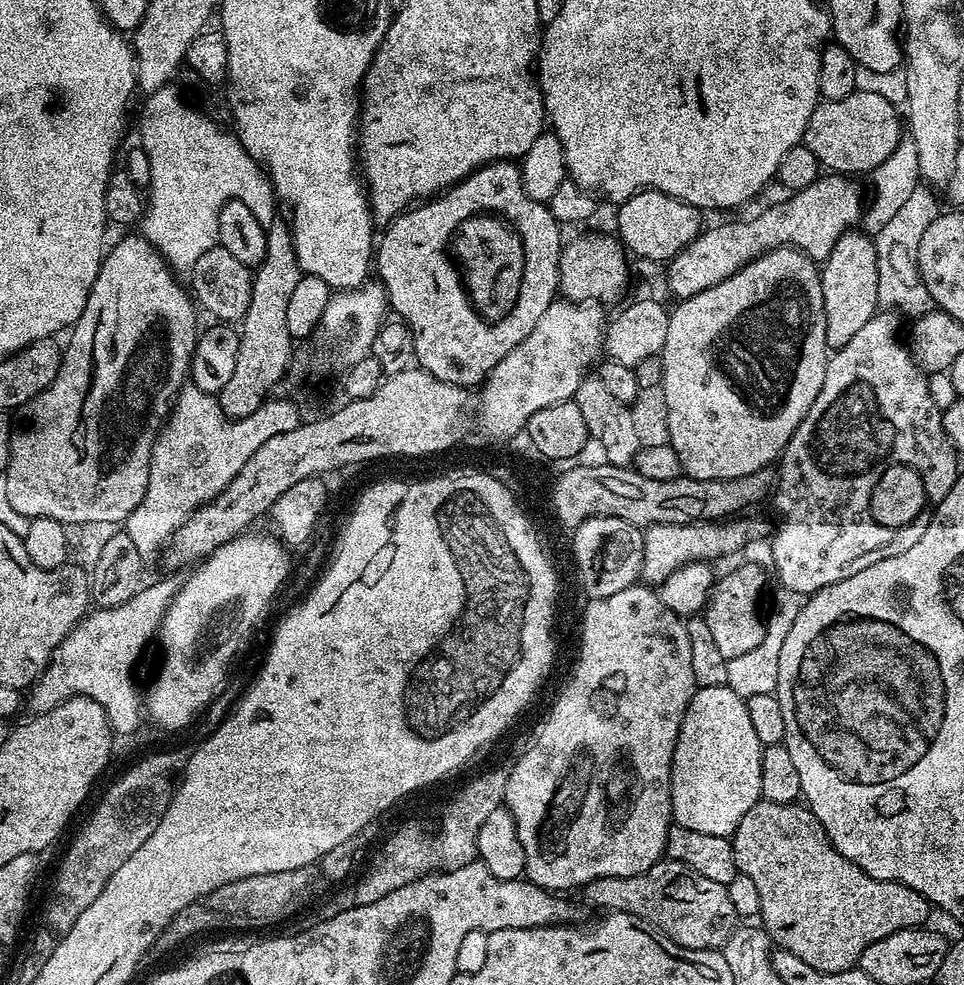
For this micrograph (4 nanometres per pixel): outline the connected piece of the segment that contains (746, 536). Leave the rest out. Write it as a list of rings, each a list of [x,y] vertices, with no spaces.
[[[740,518],[727,522],[697,522],[694,524],[650,524],[643,529],[642,545],[638,567],[643,583],[660,586],[670,578],[672,572],[690,563],[713,562],[719,556],[739,553],[750,539],[750,533]]]

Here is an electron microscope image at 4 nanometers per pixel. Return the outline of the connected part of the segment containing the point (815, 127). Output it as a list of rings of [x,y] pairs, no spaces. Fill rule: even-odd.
[[[859,90],[846,98],[821,99],[814,114],[810,114],[810,122],[806,122],[802,143],[810,150],[810,154],[814,154],[814,158],[818,158],[821,169],[829,173],[871,174],[900,144],[902,116],[896,112],[899,112],[897,105],[886,102],[886,98]]]

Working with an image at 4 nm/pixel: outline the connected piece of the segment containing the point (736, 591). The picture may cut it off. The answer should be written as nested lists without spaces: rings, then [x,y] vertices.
[[[743,562],[733,572],[728,572],[724,577],[717,579],[707,598],[707,604],[702,609],[702,618],[706,626],[710,626],[710,634],[714,637],[715,644],[722,658],[736,659],[742,654],[749,654],[764,638],[765,617],[760,617],[760,595],[764,592],[764,572],[759,563]]]

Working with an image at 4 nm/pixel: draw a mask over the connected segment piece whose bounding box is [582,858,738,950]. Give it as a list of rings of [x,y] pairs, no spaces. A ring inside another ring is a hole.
[[[661,858],[654,866],[650,866],[650,870],[642,874],[634,874],[626,878],[598,878],[594,882],[583,885],[582,892],[594,907],[604,908],[603,910],[608,912],[634,914],[634,918],[642,918],[642,922],[654,926],[678,946],[690,950],[723,949],[724,943],[738,927],[738,917],[725,885],[706,878],[706,874],[698,874],[698,870],[690,870],[690,866],[682,862],[674,862],[667,858]]]

